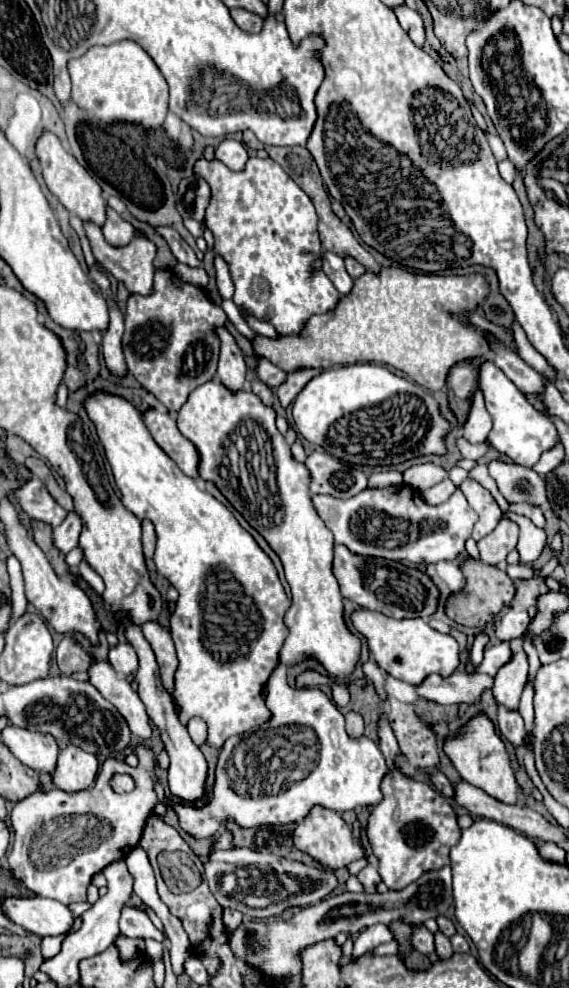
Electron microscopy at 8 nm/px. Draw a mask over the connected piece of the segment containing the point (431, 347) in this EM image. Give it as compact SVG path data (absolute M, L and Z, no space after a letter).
M381 268L379 274L365 272L363 276L353 280L353 292L349 296L341 296L337 308L333 312L325 312L321 316L311 316L305 322L305 328L297 336L281 336L267 338L255 334L251 340L253 350L257 356L267 358L275 366L285 372L293 372L297 368L329 368L329 366L343 366L343 364L357 364L357 362L377 362L393 366L409 378L413 378L419 386L429 390L443 390L445 376L449 368L461 360L469 360L481 356L489 350L487 340L479 334L477 328L465 328L457 318L457 314L465 320L463 310L473 310L485 298L487 284L485 278L479 274L469 276L439 276L439 274L421 274L409 272L405 268Z

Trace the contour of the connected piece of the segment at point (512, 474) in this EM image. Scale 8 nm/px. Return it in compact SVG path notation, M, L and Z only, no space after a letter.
M491 460L489 476L497 482L499 492L505 496L505 500L509 504L527 502L527 504L533 504L539 508L543 508L547 504L545 482L531 468L501 462L501 460Z

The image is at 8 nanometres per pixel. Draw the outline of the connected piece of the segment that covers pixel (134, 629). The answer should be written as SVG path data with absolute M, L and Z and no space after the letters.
M115 612L113 616L123 624L125 638L135 648L137 658L139 658L139 668L135 672L137 694L143 700L143 704L147 706L147 714L149 714L151 722L155 724L155 728L159 730L159 736L161 736L161 742L163 742L165 750L169 752L169 760L171 760L171 764L169 764L169 790L171 790L173 796L179 796L181 800L193 802L193 800L197 800L205 794L205 778L207 778L205 756L201 754L199 746L187 734L187 728L177 718L173 698L171 698L169 692L165 692L165 686L161 684L161 674L157 672L157 658L153 656L153 648L149 648L149 642L145 640L145 636L141 632L141 626L133 624L129 616L123 616L119 612Z

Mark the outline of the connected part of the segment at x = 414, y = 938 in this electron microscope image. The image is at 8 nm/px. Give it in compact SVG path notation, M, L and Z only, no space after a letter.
M415 924L413 932L411 932L411 944L415 950L423 952L423 954L431 954L433 948L433 934L423 926L423 924Z

